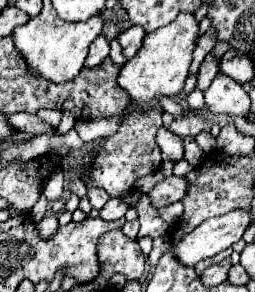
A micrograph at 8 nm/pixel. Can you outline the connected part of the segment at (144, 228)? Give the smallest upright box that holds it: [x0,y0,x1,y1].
[133,194,167,236]

